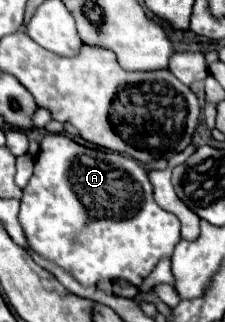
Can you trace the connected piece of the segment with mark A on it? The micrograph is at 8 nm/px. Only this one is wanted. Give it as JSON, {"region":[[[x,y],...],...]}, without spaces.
{"region":[[[48,134],[40,142],[34,174],[20,204],[20,224],[30,248],[70,272],[82,286],[96,286],[102,278],[122,278],[140,286],[158,260],[172,256],[174,246],[180,242],[180,222],[154,202],[148,172],[140,162],[118,152],[80,146],[64,134]]]}

